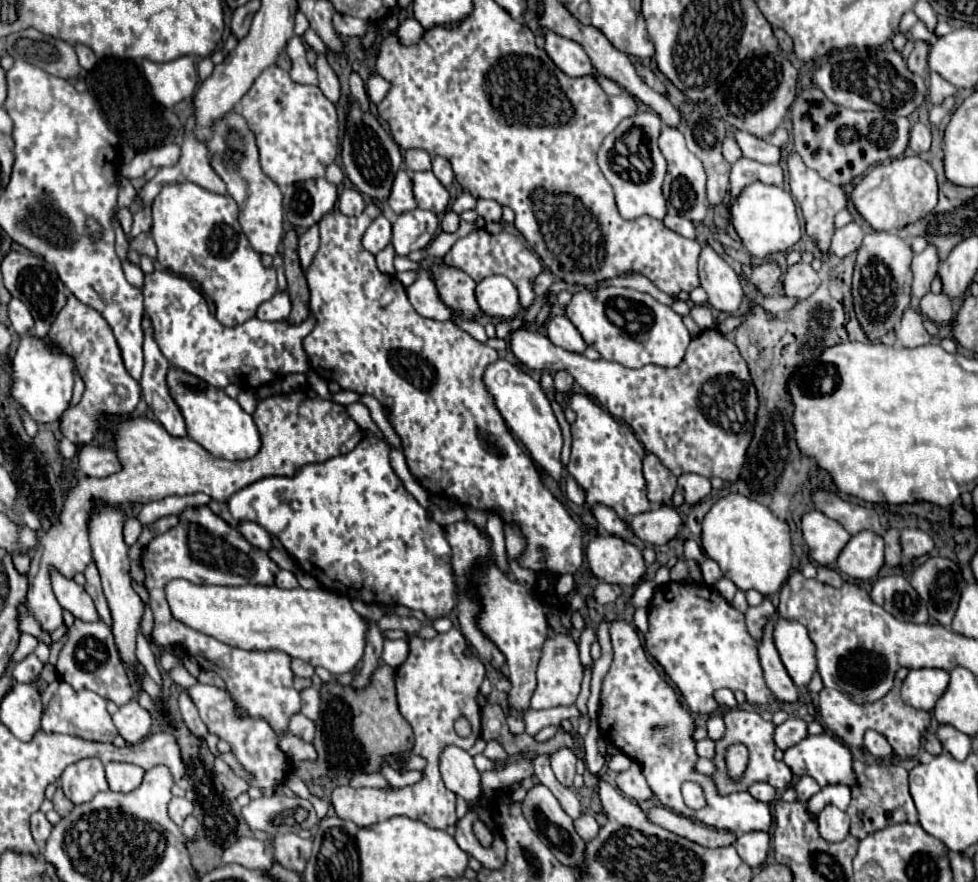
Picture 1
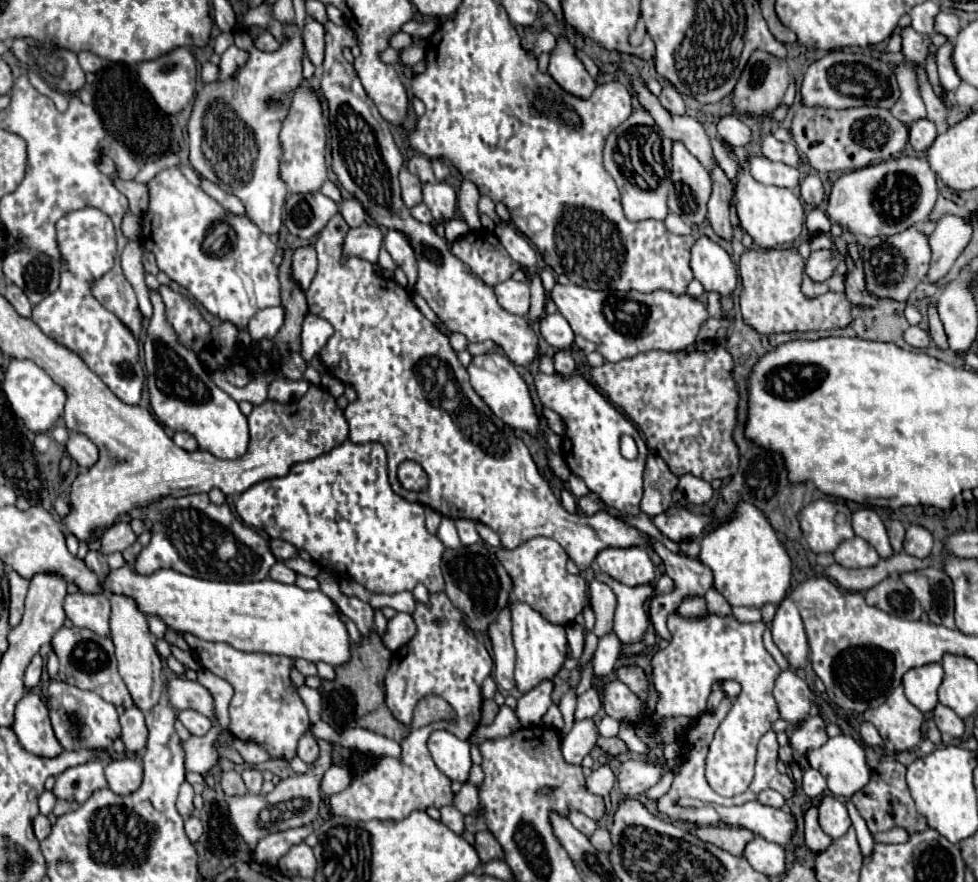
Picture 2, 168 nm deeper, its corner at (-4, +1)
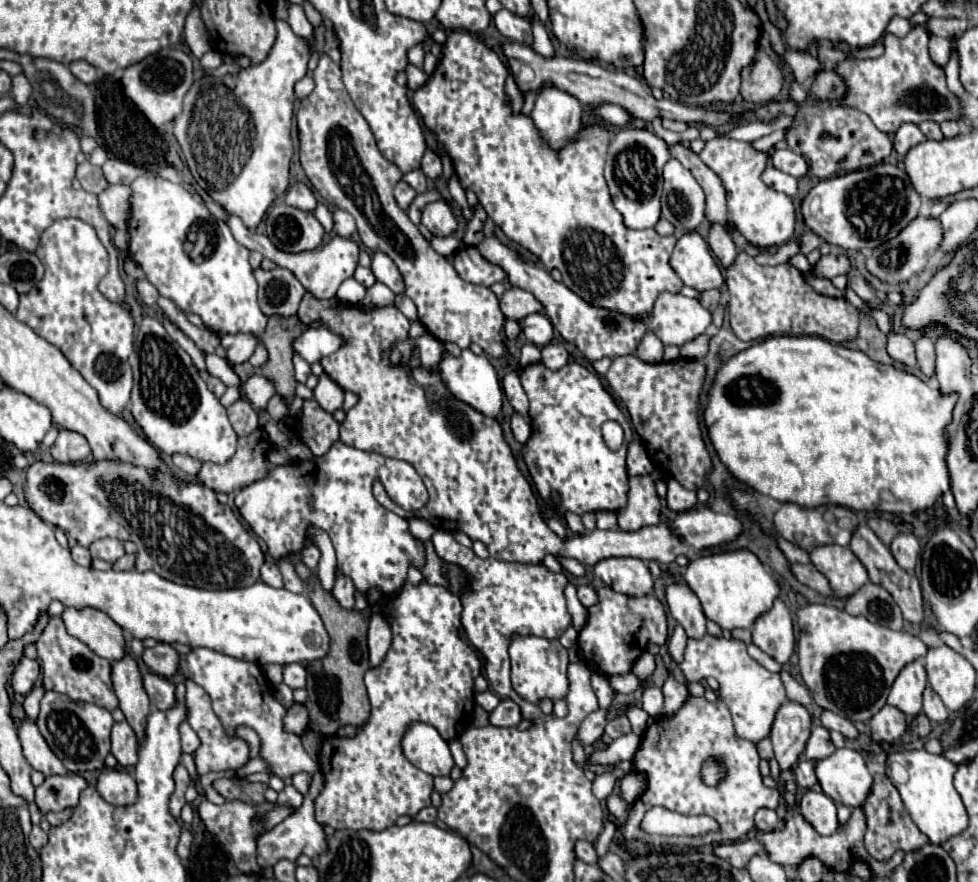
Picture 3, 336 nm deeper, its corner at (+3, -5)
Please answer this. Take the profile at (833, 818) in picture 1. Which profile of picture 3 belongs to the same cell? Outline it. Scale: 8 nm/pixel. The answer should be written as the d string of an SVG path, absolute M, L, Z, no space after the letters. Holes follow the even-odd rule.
M808 789L802 795L800 813L820 835L832 835L838 829L836 805L820 789Z

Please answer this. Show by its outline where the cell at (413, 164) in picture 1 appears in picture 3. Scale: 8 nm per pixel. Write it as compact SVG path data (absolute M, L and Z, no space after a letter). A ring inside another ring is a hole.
M420 169L410 171L410 173L404 173L404 181L406 181L410 187L414 187L416 193L422 193L422 191L428 189L428 179L426 179L426 175L424 175Z

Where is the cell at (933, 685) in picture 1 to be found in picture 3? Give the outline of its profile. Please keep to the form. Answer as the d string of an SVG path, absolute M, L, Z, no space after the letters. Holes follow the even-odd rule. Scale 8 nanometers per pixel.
M920 659L908 663L898 673L890 695L888 705L900 709L906 715L918 715L922 711L922 691L926 687L926 669Z

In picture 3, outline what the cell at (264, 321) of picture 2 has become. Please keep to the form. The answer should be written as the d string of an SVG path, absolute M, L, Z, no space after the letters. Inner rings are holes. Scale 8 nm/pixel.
M224 335L220 347L224 351L224 359L230 365L240 365L250 359L258 343L260 341L254 335Z

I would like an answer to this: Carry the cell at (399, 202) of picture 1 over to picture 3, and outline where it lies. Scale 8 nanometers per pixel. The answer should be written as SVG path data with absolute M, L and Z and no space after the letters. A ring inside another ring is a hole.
M398 181L398 183L396 183L396 187L394 187L394 197L396 197L396 203L406 211L406 209L410 207L412 199L416 197L416 191L414 191L408 183Z

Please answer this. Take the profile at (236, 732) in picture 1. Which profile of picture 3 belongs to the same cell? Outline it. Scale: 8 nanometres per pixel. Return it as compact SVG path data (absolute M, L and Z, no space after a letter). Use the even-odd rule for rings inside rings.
M144 671L142 673L142 683L144 683L146 695L150 697L150 703L156 709L166 711L174 705L174 685L168 679L162 679L160 675Z

